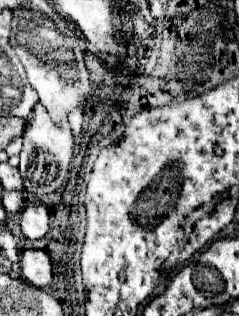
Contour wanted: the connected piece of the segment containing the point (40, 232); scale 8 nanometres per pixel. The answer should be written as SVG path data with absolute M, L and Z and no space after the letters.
M26 205L20 217L20 227L28 239L42 239L50 229L50 211L44 205Z

